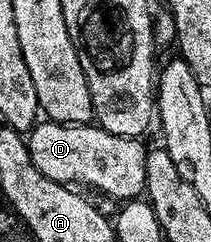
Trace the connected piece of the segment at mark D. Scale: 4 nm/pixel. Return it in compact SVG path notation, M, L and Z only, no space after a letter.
M48 119L42 120L40 124L36 126L28 134L27 144L29 146L29 154L33 160L33 166L42 173L47 179L57 181L60 185L69 187L72 186L72 181L78 181L81 185L90 185L93 189L98 189L101 193L106 193L109 197L118 197L118 202L124 203L130 199L137 199L145 193L145 154L147 152L146 146L141 146L142 142L136 137L124 137L123 135L111 135L111 131L102 129L100 125L96 123L86 123L84 125L61 125L58 121L51 121Z

